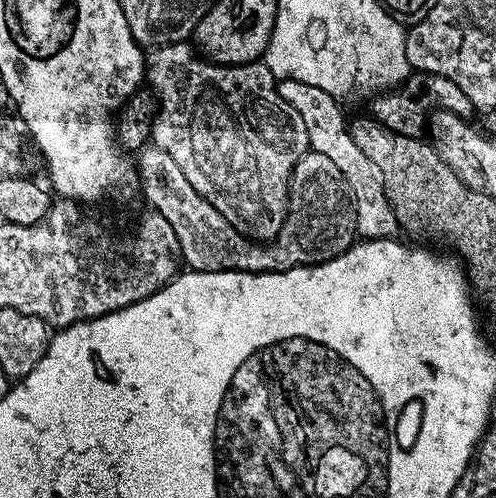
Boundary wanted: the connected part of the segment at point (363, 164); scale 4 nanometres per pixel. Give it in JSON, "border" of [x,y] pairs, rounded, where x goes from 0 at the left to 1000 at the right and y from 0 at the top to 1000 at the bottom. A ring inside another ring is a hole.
{"border":[[[563,161],[558,175],[567,197],[575,197],[575,205],[583,205],[599,229],[607,229],[625,303],[665,317],[700,363],[700,384],[712,396],[716,414],[718,468],[742,482],[794,476],[806,464],[806,454],[792,430],[792,414],[784,414],[780,404],[772,359],[752,325],[744,325],[744,317],[722,299],[720,285],[712,285],[702,235],[692,235],[683,219],[685,203],[639,173],[615,173],[615,165]]]}

